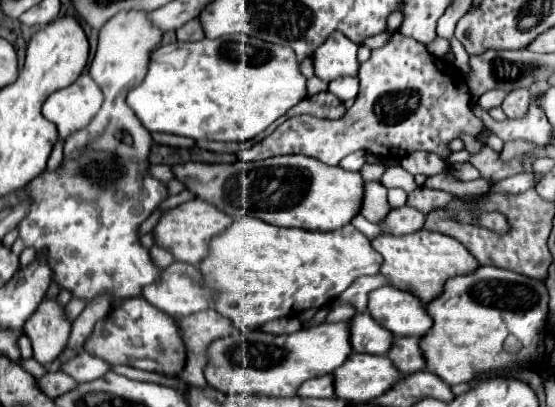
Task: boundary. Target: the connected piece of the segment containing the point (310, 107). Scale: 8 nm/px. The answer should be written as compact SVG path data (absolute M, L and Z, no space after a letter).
M324 91L324 93L316 93L312 97L302 99L284 117L280 117L280 121L284 123L286 119L296 117L296 115L312 115L320 119L340 119L344 113L346 113L346 107L342 105L342 101L334 93Z

